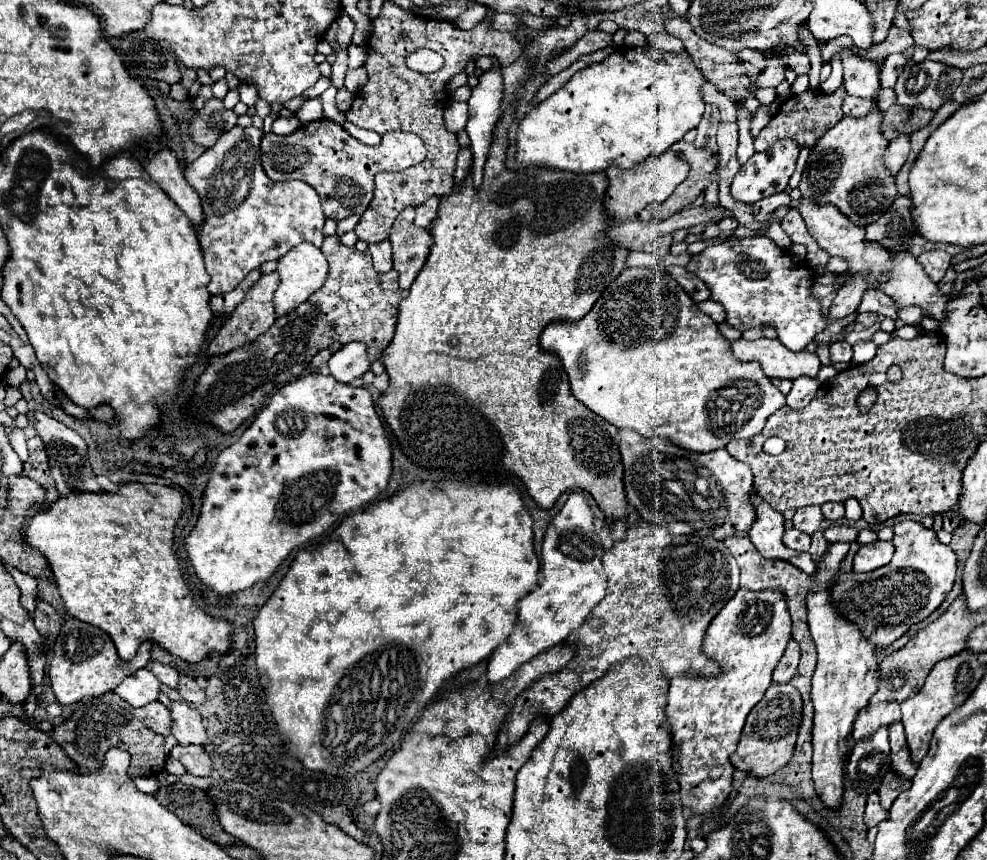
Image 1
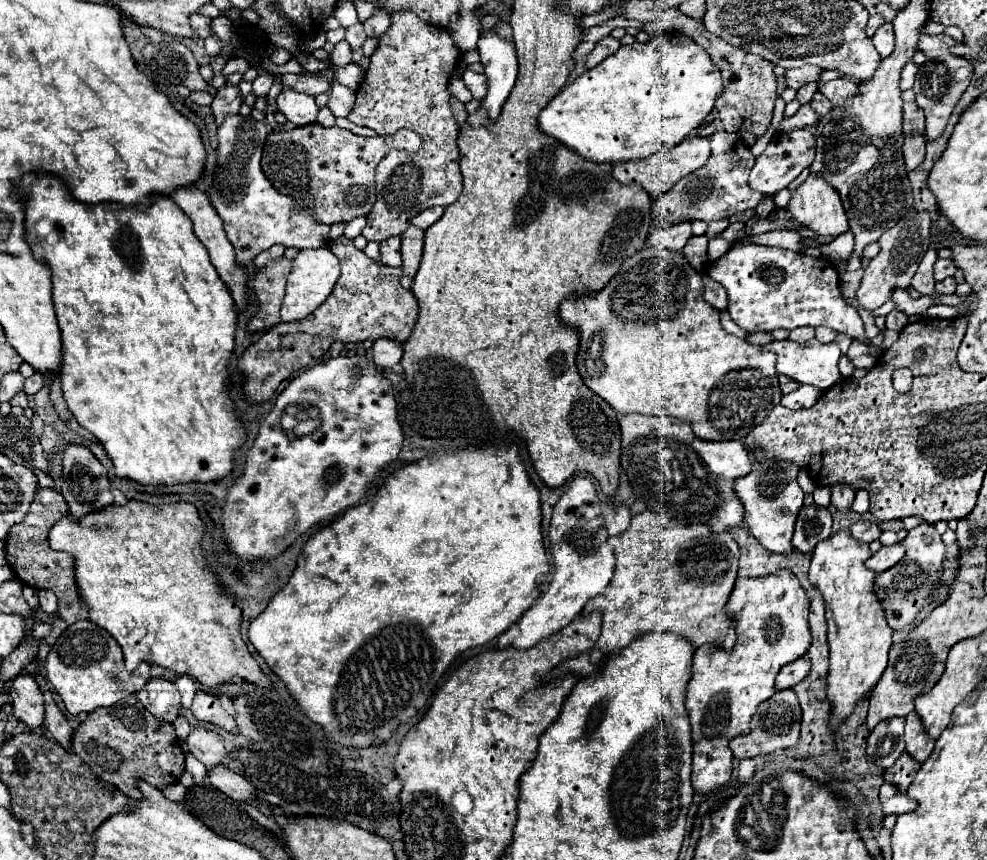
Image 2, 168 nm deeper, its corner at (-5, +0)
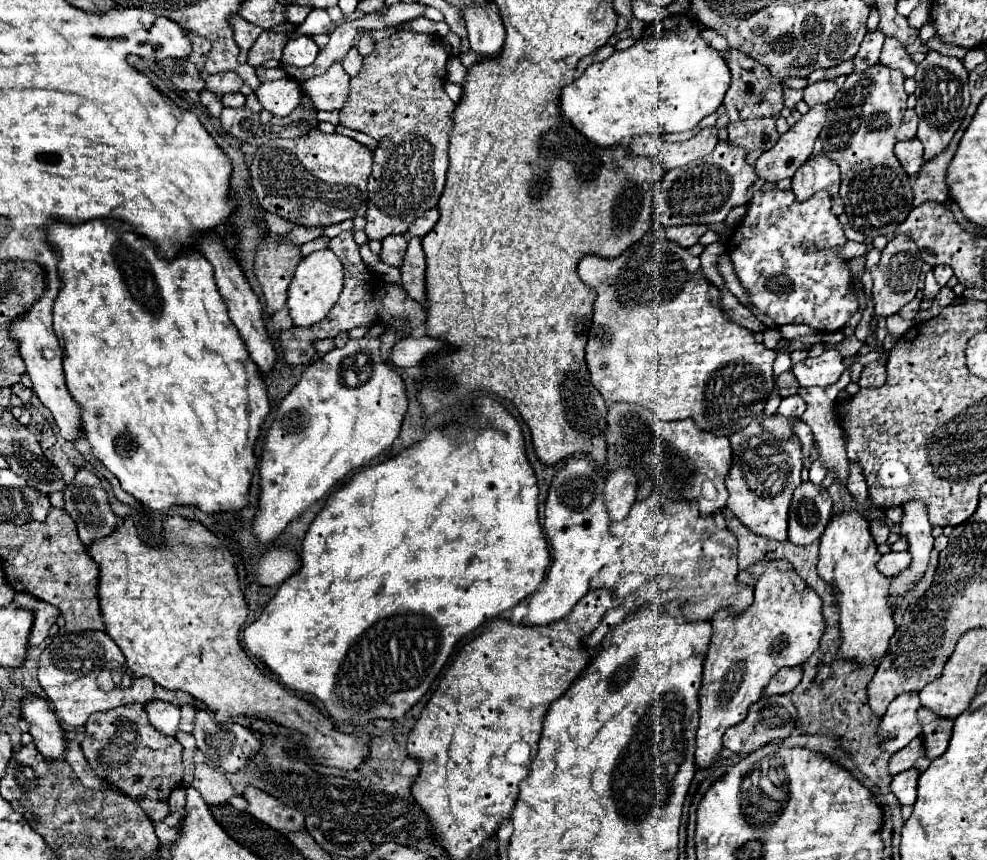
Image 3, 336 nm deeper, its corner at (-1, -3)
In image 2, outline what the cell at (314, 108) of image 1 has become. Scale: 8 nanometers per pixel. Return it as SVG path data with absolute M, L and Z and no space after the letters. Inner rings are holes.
M282 88L282 92L276 96L276 110L294 126L312 124L316 122L318 114L318 106L312 96L304 92L290 92L290 88Z

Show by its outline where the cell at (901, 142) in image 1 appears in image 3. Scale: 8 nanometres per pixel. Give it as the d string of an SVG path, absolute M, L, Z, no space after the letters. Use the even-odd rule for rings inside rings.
M914 137L914 139L908 139L908 141L900 141L896 143L896 149L894 149L898 161L902 163L904 171L908 175L916 175L920 171L920 167L924 165L924 157L922 157L922 147L920 147L920 141Z

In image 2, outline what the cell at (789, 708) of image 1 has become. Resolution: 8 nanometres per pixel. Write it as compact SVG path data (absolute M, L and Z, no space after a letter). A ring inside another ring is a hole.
M780 690L772 698L768 698L764 704L758 706L750 722L752 732L732 738L730 750L734 752L738 760L742 760L742 758L754 758L760 754L770 754L770 752L776 752L778 748L792 748L798 744L800 722L802 722L802 710L800 710L796 694L792 690Z

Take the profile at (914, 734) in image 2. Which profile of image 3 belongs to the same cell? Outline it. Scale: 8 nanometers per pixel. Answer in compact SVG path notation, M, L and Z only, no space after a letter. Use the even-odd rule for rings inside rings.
M920 707L918 709L918 723L922 725L922 743L924 743L926 757L928 759L940 757L948 747L948 739L952 735L954 721L938 717L932 711Z

